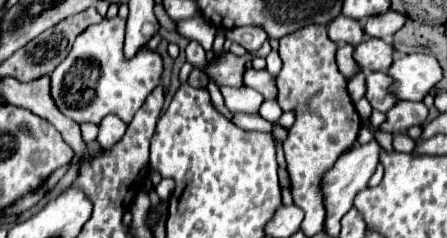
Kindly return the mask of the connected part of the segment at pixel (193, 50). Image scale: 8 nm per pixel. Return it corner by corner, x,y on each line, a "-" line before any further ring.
191,41
187,45
187,63
191,63
195,69
203,69
205,61
207,61
207,53
203,51
203,47
197,41

